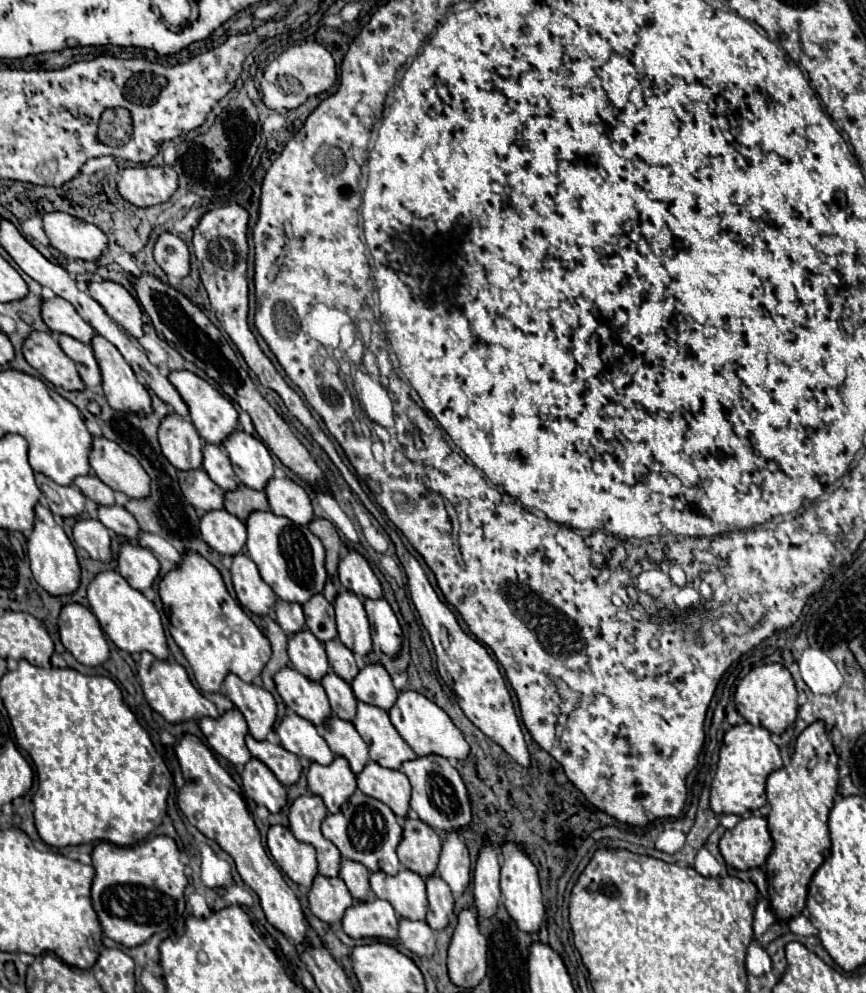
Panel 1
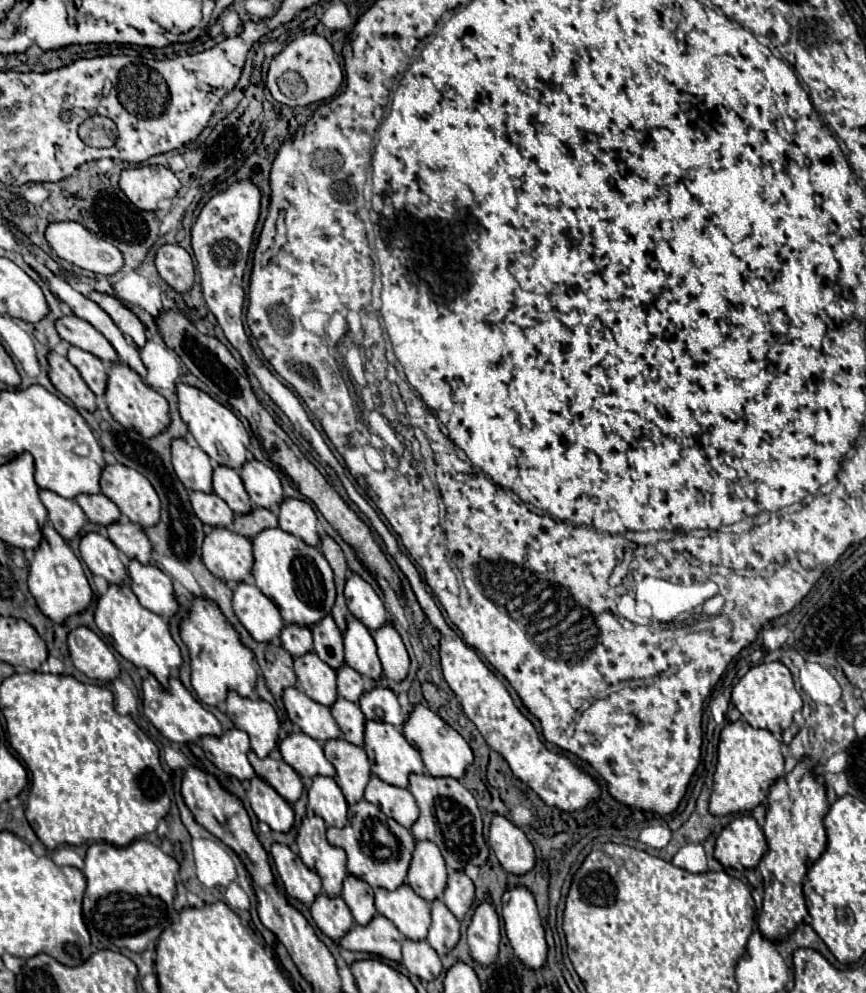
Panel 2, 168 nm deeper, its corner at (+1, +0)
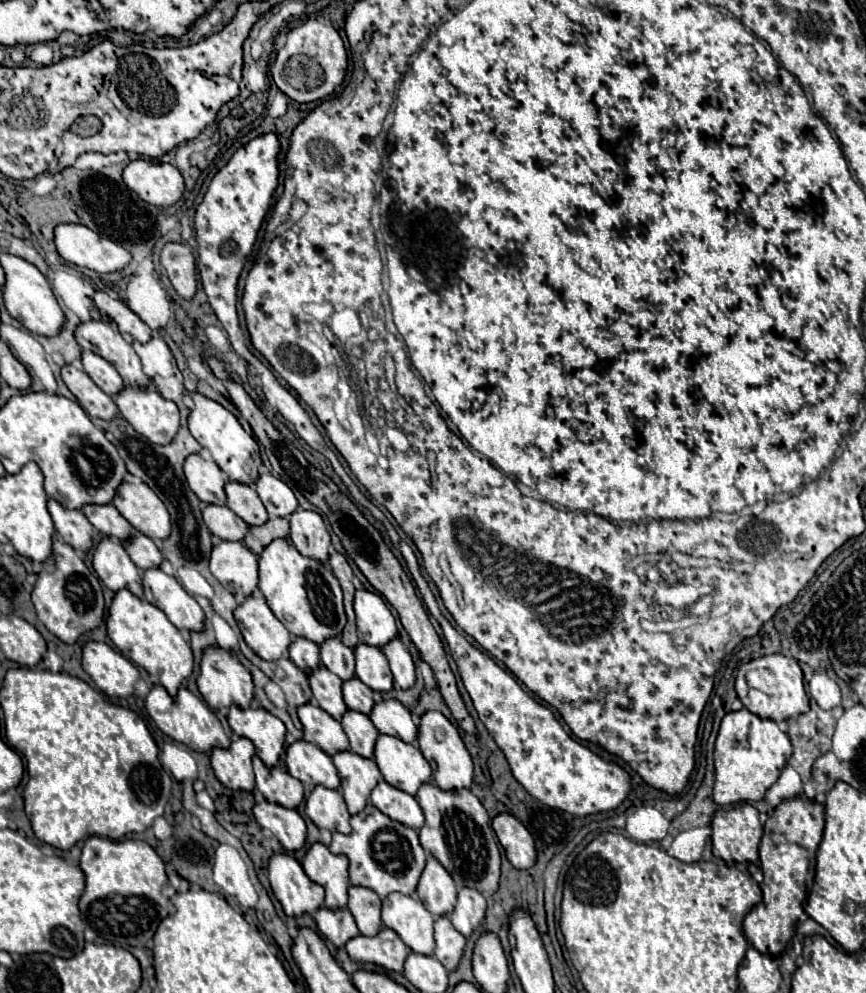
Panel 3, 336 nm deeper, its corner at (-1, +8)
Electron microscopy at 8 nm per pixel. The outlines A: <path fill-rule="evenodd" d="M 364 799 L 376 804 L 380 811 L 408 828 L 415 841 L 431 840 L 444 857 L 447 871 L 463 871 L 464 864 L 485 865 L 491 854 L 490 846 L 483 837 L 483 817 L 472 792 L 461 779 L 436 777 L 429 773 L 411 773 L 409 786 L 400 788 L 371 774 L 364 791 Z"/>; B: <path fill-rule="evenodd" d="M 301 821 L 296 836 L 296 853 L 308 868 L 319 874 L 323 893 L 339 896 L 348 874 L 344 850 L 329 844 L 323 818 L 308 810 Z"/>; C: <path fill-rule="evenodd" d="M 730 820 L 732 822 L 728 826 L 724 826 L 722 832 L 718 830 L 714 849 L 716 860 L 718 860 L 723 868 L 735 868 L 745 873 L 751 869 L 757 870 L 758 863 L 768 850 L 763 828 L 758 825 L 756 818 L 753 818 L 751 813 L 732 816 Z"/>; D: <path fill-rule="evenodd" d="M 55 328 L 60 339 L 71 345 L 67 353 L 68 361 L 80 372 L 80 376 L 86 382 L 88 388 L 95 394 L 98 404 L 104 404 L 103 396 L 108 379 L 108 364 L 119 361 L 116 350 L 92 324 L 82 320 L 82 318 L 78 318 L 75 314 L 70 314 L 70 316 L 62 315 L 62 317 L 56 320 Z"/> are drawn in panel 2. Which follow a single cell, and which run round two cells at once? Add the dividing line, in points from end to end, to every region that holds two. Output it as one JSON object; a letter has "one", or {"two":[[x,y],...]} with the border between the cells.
{"A":{"two":[[407,787],[414,798],[418,811],[417,818],[409,829]]},"B":"one","C":"one","D":{"two":[[71,345],[81,347],[93,353],[107,364]]}}

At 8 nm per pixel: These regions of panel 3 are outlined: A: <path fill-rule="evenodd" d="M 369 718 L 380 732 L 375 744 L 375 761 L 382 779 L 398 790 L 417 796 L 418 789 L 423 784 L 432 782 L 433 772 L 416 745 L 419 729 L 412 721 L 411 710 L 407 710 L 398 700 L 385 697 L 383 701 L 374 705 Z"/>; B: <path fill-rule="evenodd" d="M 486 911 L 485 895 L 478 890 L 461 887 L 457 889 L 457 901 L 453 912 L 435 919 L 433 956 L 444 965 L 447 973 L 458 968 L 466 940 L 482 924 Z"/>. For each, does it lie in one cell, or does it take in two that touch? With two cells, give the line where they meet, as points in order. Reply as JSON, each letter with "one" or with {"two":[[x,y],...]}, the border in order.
{"A":{"two":[[380,734],[393,735],[403,741],[415,743]]},"B":{"two":[[449,915],[451,923],[466,938]]}}

